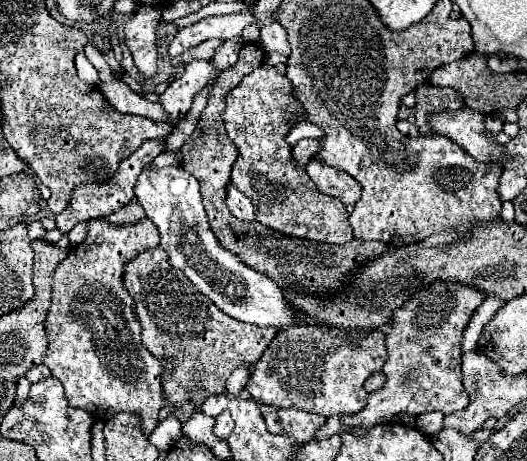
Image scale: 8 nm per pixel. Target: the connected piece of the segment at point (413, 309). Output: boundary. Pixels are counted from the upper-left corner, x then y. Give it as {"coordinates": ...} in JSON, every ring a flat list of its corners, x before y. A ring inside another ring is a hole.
{"coordinates":[[432,282,420,294,406,300,406,304,394,312,390,328,384,328,386,346,390,350,390,358,382,368,386,374,384,388,370,392,366,408,358,414,340,416,342,426,372,428,390,422,392,416,400,412,420,416,424,412,454,414,464,410,468,406,468,394,460,380,460,340,462,330,482,300,482,292,454,282]]}

